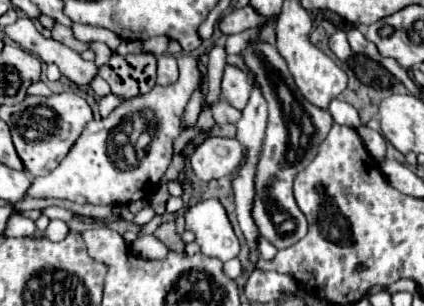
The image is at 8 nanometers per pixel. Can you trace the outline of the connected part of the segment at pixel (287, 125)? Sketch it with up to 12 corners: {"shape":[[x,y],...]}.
{"shape":[[275,46],[243,52],[269,104],[253,222],[277,248],[307,234],[295,174],[333,116],[303,98]]}

